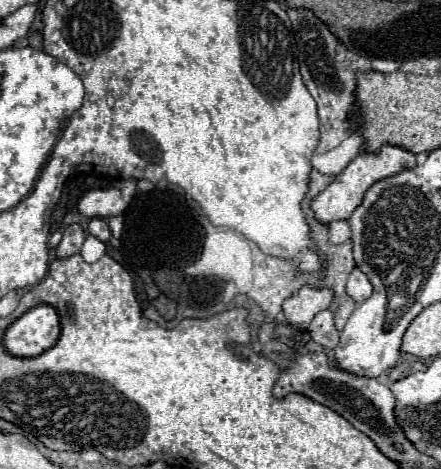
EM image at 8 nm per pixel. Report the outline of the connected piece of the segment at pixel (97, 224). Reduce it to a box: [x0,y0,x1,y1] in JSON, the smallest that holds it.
[87,218,111,242]

